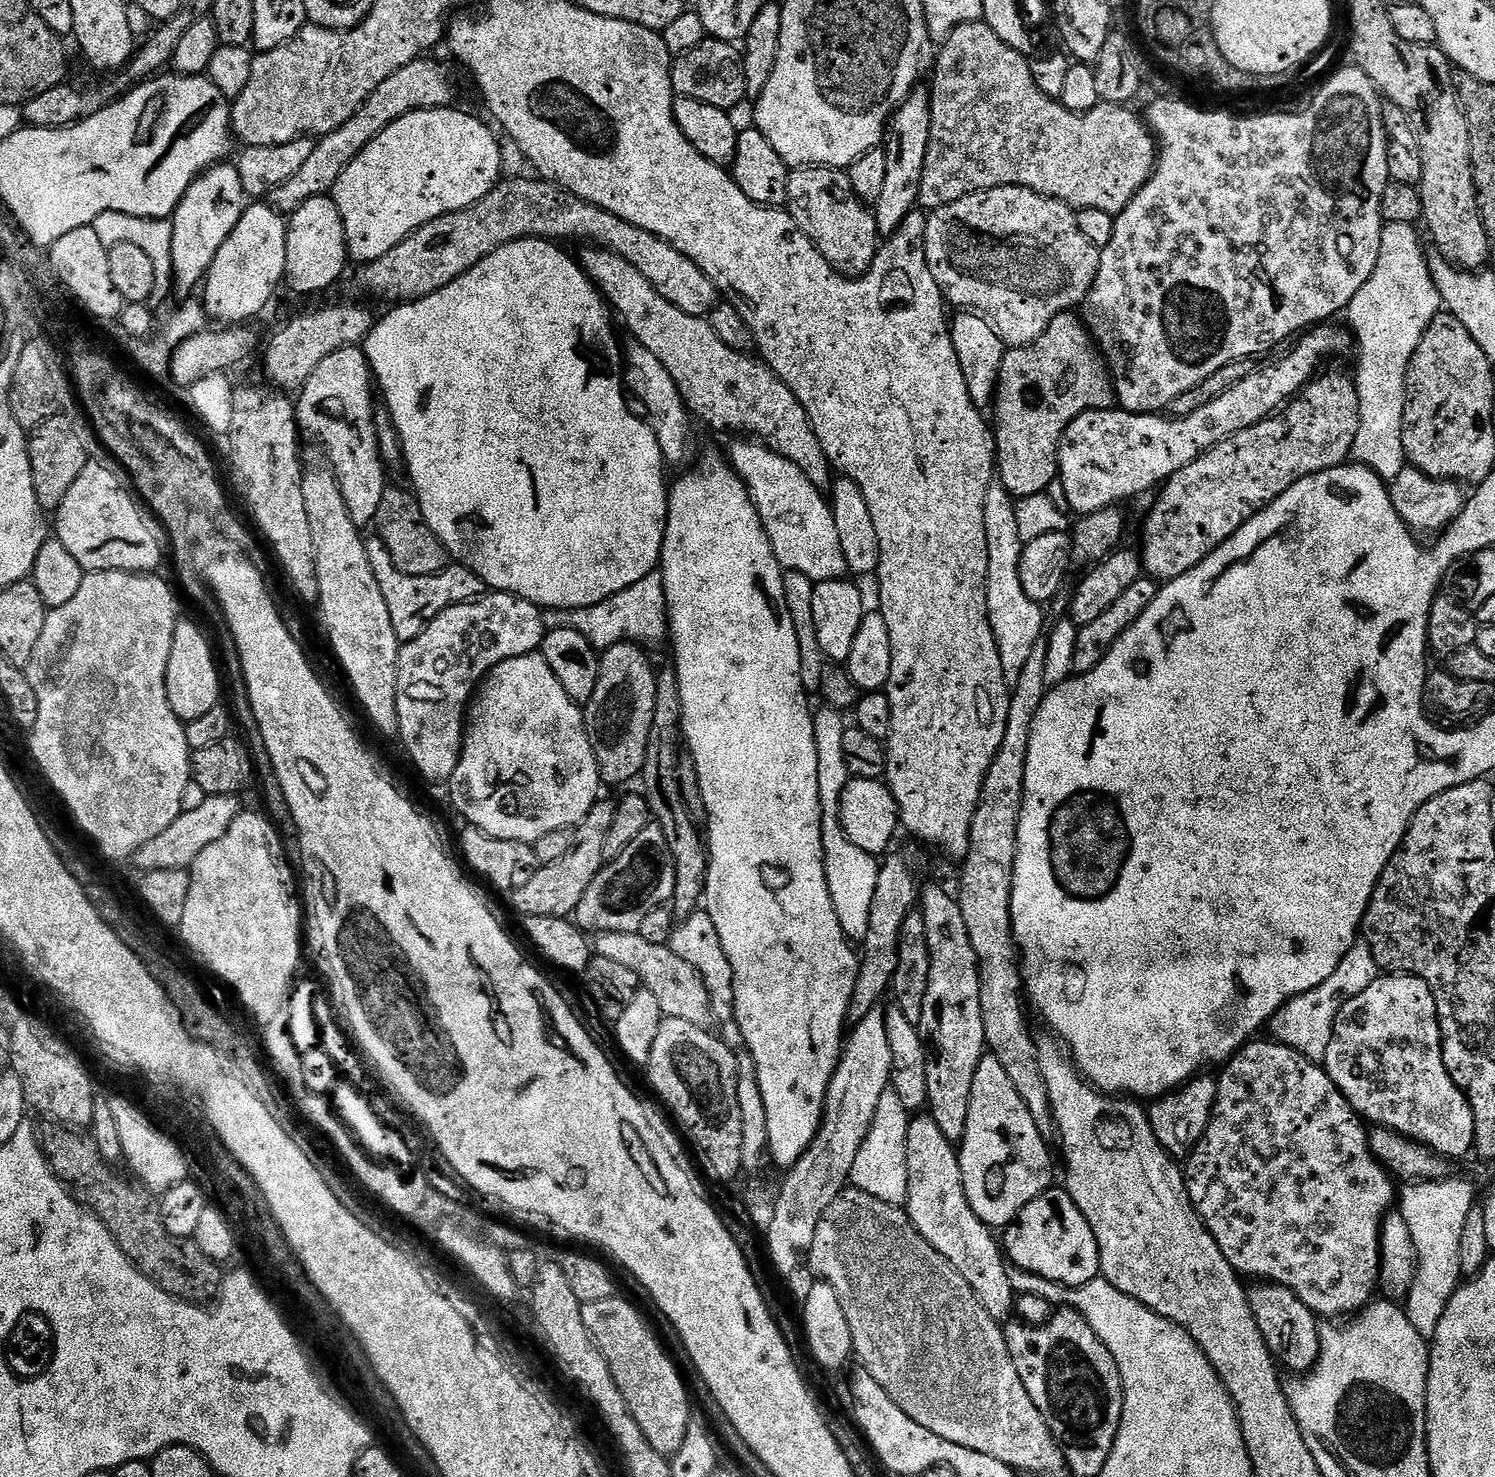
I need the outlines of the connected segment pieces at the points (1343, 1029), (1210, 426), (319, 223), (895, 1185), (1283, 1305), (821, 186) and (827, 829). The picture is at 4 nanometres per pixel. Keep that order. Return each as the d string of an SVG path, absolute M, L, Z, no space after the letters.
M1380 974L1366 986L1366 990L1362 990L1362 994L1341 1004L1323 1067L1337 1090L1365 1121L1373 1120L1373 1125L1391 1128L1445 1158L1464 1156L1473 1151L1476 1142L1474 1114L1463 1090L1452 1081L1444 1065L1434 994L1422 978Z
M1325 322L1305 331L1295 341L1296 349L1289 356L1265 368L1264 365L1257 367L1229 392L1214 398L1202 406L1202 410L1194 410L1194 414L1189 416L1169 418L1164 414L1123 410L1084 412L1076 416L1074 422L1068 424L1056 450L1055 463L1058 465L1058 476L1060 472L1060 488L1064 491L1065 502L1074 511L1080 512L1076 514L1081 517L1119 505L1119 500L1128 500L1139 492L1148 492L1152 487L1155 489L1163 485L1174 473L1193 464L1215 444L1221 444L1223 440L1267 419L1308 385L1308 381L1321 371L1320 363L1328 355L1340 356L1348 347L1353 347L1351 331L1344 326L1335 328L1334 325Z
M331 195L312 196L302 202L302 206L291 213L287 230L284 272L286 284L304 296L326 291L343 274L344 267L349 267L350 264L342 218Z
M889 1090L881 1094L868 1133L858 1150L858 1158L854 1158L850 1177L851 1187L887 1204L907 1205L908 1169L904 1166L904 1159L906 1158L905 1138L908 1133L909 1119L910 1110L902 1106L896 1092Z
M1267 1282L1255 1286L1257 1288L1247 1289L1248 1305L1272 1359L1281 1369L1289 1368L1292 1374L1311 1372L1320 1356L1320 1331L1316 1313L1310 1311L1286 1286Z
M805 166L789 171L786 211L832 271L839 272L841 276L863 276L876 257L876 218L869 209L867 212L864 208L867 208L865 201L853 194L843 171L819 166Z
M820 706L820 709L815 709L812 725L814 726L814 738L816 739L817 750L817 770L818 770L818 786L820 787L820 825L822 826L822 846L824 847L824 873L826 874L826 882L828 883L828 889L830 890L830 898L832 899L832 909L834 914L838 916L838 922L842 926L845 937L849 941L856 940L856 942L862 942L866 938L866 926L870 924L870 901L874 898L874 886L878 886L878 874L880 873L881 861L869 854L866 850L858 850L858 846L854 846L854 842L850 842L850 838L846 838L846 834L842 830L840 825L840 795L842 790L848 785L850 779L850 773L846 766L846 758L842 754L842 734L846 727L846 721L843 720L841 713L835 708L827 706Z

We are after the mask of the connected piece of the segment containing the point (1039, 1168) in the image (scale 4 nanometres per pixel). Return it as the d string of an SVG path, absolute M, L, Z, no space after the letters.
M985 1055L974 1074L966 1130L958 1148L964 1193L980 1221L993 1230L1003 1229L1031 1200L1048 1191L1047 1147L1022 1098L1012 1091L1006 1070L995 1056Z

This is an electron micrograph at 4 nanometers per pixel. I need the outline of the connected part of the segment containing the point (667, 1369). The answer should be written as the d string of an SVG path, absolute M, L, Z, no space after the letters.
M613 1294L602 1302L581 1304L580 1309L582 1322L586 1322L590 1338L602 1358L606 1358L628 1413L656 1453L671 1458L682 1446L688 1424L694 1418L694 1412L688 1405L688 1388L675 1362L664 1353L663 1346L656 1341L655 1334L648 1329L647 1322L630 1301L619 1300L619 1295Z

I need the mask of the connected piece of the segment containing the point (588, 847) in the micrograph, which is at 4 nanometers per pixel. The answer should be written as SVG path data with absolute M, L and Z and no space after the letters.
M601 799L586 814L586 818L578 825L574 843L567 854L558 862L537 867L531 878L522 882L522 886L511 889L512 908L520 912L521 917L534 918L568 918L573 915L586 894L586 886L594 882L606 860L604 850L605 838L608 836L608 827L612 825L613 801Z

